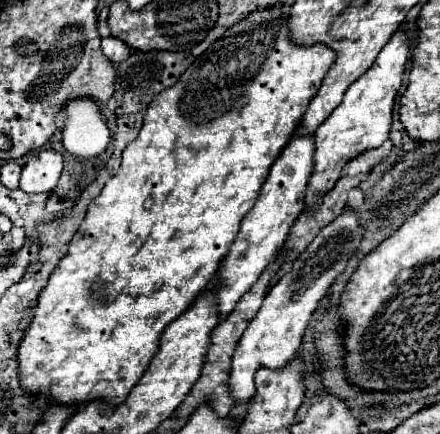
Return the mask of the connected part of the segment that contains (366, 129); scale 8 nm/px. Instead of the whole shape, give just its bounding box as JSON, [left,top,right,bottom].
[306,30,410,206]

